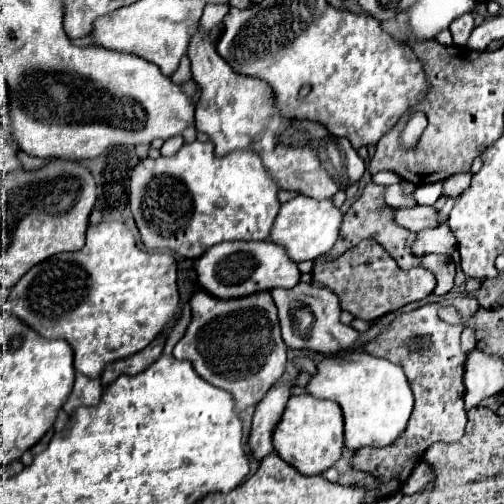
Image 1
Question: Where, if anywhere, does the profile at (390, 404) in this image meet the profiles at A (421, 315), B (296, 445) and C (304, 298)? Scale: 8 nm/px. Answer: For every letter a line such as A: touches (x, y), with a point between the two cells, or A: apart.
A: touches (412, 395)
B: touches (339, 408)
C: touches (339, 352)

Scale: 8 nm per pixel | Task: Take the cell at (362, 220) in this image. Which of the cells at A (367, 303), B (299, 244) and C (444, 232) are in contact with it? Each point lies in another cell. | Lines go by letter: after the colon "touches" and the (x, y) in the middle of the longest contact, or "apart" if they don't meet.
A: touches (381, 246)
B: touches (336, 240)
C: touches (412, 247)

